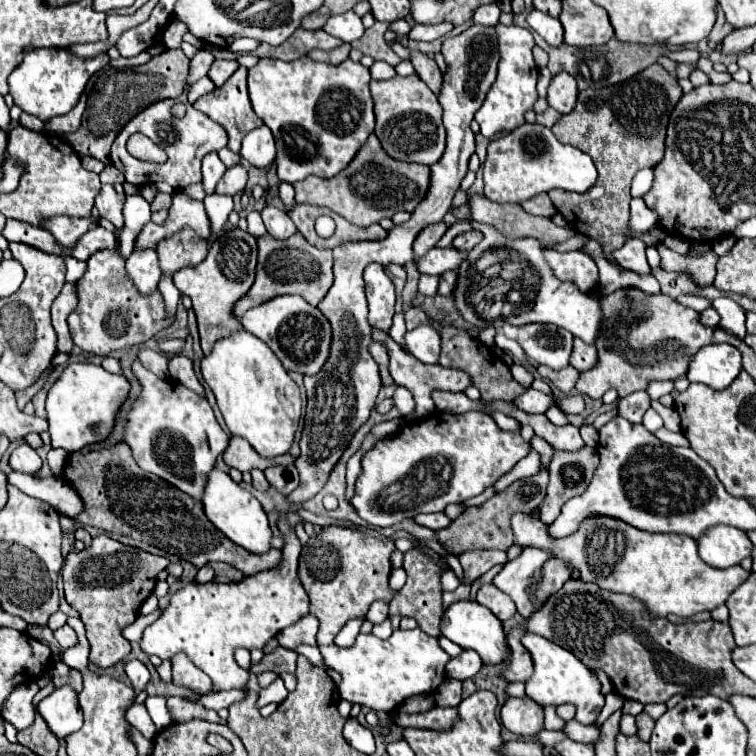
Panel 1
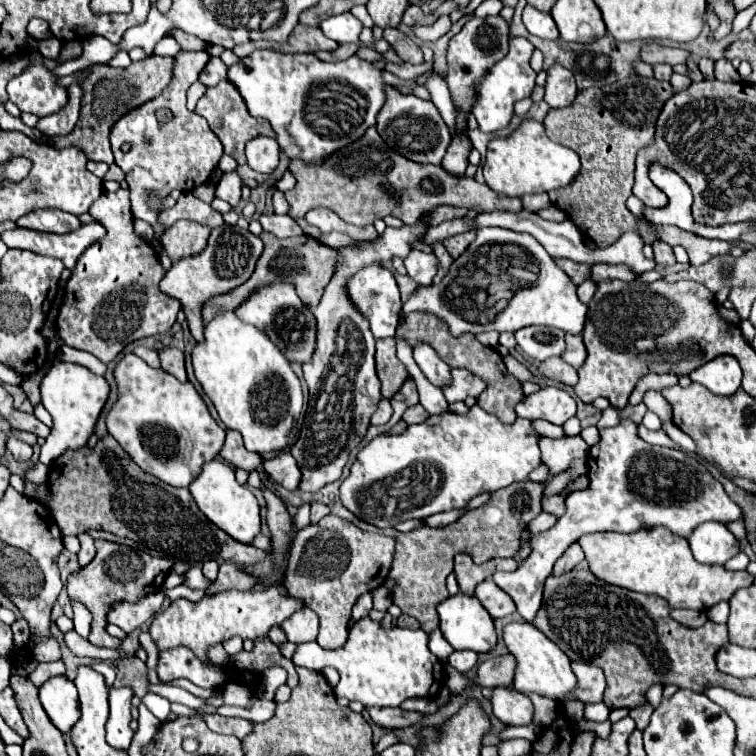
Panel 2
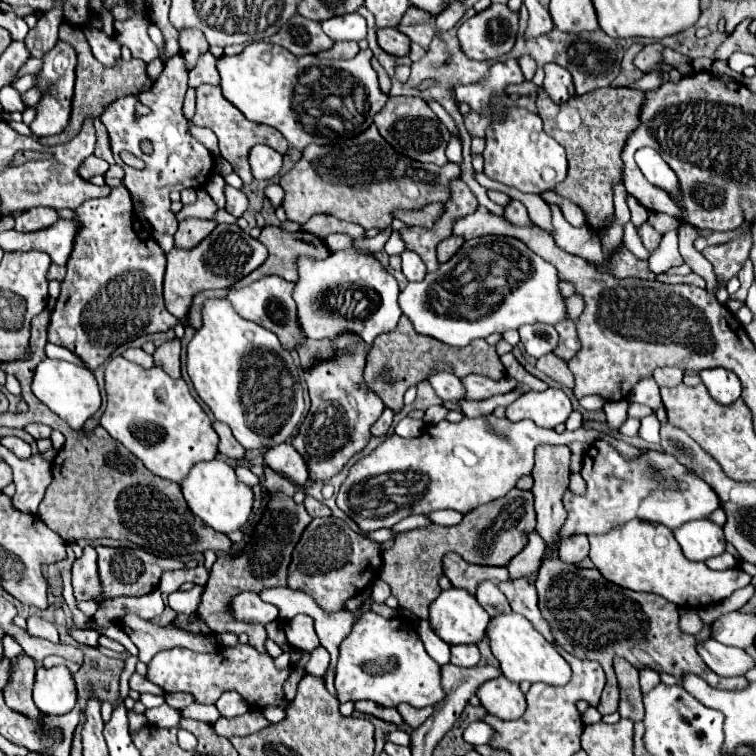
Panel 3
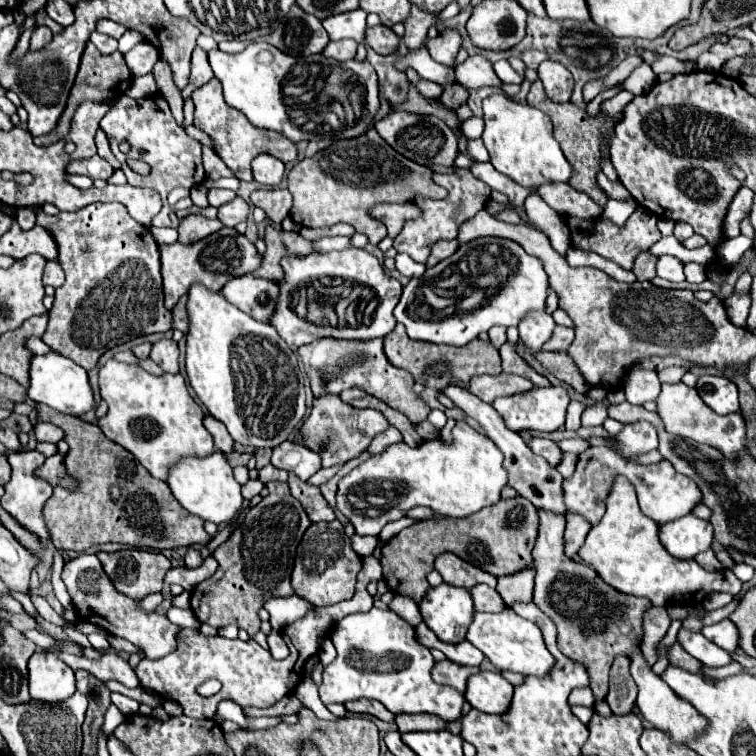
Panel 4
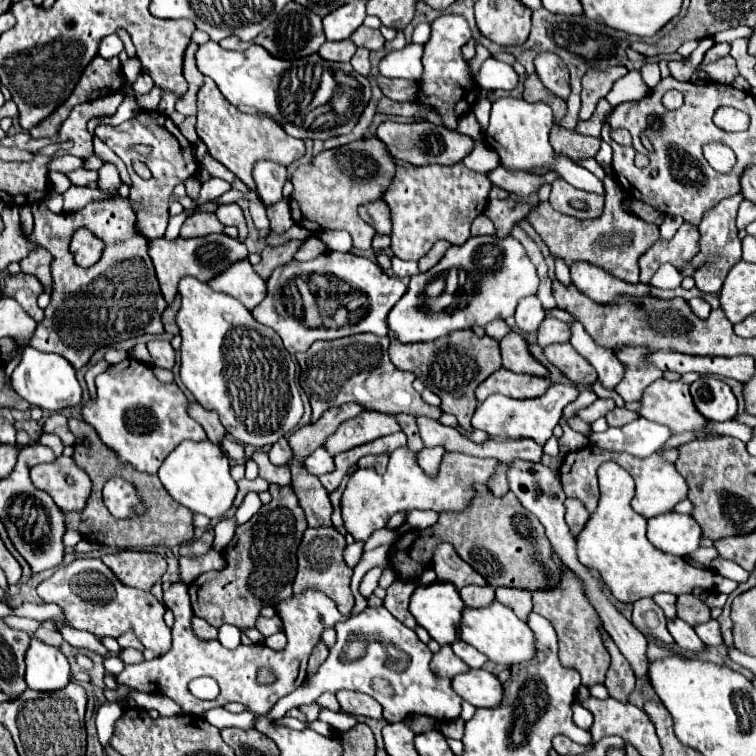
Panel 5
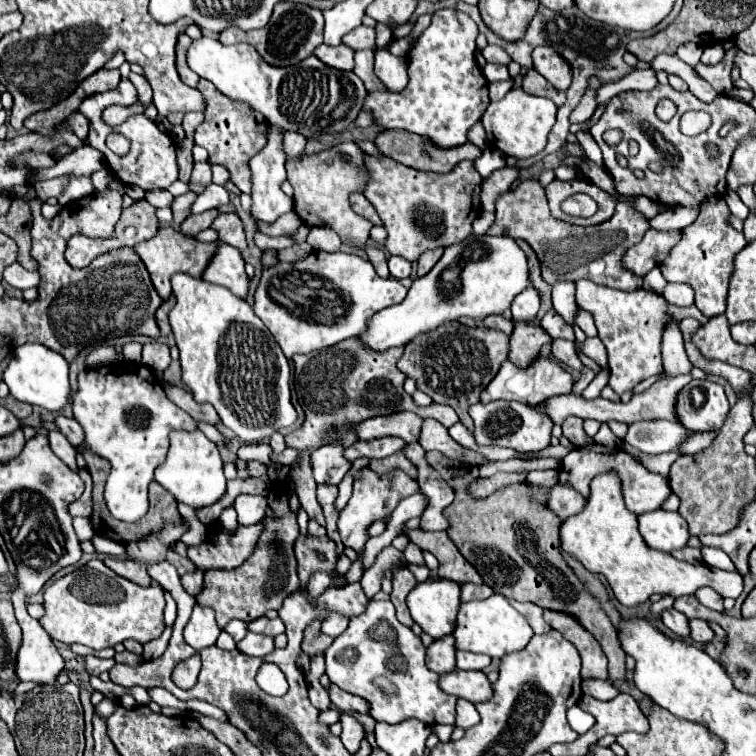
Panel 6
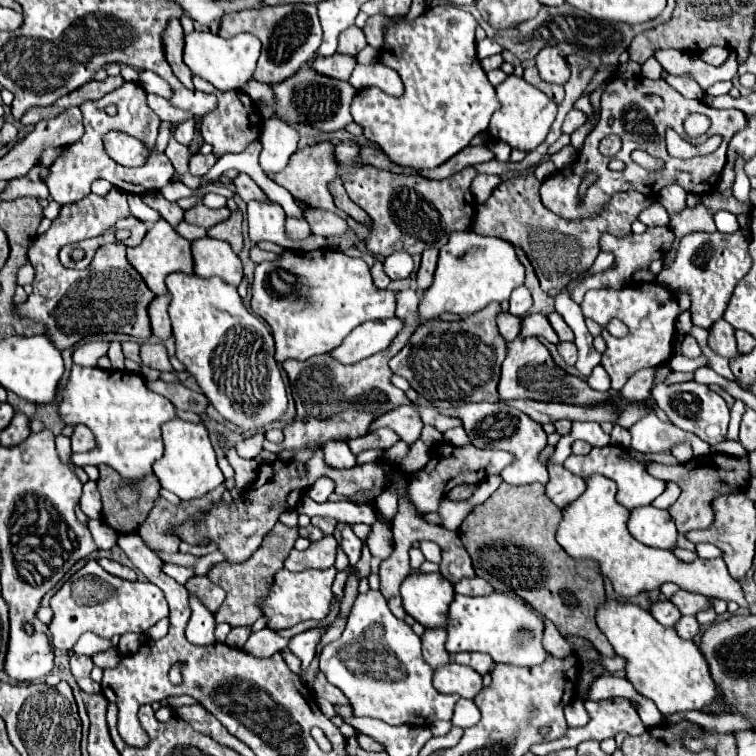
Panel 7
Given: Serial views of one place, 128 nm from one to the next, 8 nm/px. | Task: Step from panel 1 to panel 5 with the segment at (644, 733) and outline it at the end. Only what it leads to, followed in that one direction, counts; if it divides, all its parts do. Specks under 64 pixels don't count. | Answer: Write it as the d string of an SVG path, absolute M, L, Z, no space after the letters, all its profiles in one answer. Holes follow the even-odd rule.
M604 632L604 642L606 642L606 648L608 648L610 656L612 656L612 664L610 664L610 670L606 674L604 686L608 688L608 694L614 700L628 702L628 696L632 694L632 690L636 686L634 672L632 672L630 664L624 660L624 656L620 654L620 650L616 648L616 644L612 644L612 640L610 640L610 636L606 632Z

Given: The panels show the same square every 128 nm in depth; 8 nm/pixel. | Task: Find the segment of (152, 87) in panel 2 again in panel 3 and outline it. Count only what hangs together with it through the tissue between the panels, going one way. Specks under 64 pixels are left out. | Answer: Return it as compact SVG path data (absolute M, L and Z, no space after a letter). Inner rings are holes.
M60 24L60 40L68 42L74 50L76 50L76 58L78 58L78 64L76 64L76 88L74 88L74 100L72 100L72 118L70 118L70 124L64 132L56 134L56 136L46 136L46 138L40 138L38 142L44 144L44 146L56 146L56 144L64 144L68 140L72 140L86 118L92 118L94 120L94 126L96 126L96 134L98 134L98 146L94 150L94 156L106 160L108 164L114 164L114 158L112 158L112 150L110 150L110 140L108 140L108 132L104 128L104 124L100 122L100 116L102 112L118 98L122 96L128 96L128 94L140 94L140 92L146 92L150 90L150 86L154 84L154 80L146 74L146 62L144 60L130 60L130 62L120 62L118 66L112 66L112 68L104 68L90 52L90 46L86 42L86 36L80 28L72 28L72 24Z

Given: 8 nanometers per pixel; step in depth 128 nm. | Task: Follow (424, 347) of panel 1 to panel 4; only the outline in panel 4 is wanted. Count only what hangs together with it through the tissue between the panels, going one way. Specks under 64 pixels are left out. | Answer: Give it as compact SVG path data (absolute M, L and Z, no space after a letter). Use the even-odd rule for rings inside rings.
M446 386L442 390L444 396L448 396L458 408L462 408L470 418L474 418L486 432L486 436L490 440L496 442L496 446L502 450L504 454L504 466L510 472L510 486L518 490L520 496L528 498L536 508L544 508L544 510L552 510L552 512L566 512L564 502L562 502L562 476L556 468L552 468L544 458L536 456L526 444L524 440L510 428L506 428L502 416L492 408L492 404L482 402L478 396L474 396L468 388L460 388L460 386Z

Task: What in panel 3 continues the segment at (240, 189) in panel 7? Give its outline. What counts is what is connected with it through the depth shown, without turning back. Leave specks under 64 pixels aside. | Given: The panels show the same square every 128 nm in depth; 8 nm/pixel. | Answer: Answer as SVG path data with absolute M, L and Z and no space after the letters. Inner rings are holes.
M204 84L204 86L196 88L196 114L192 118L192 124L210 128L218 136L218 146L220 146L222 158L232 164L234 172L242 178L244 186L248 186L253 180L250 166L248 166L248 152L254 144L268 144L268 146L276 148L280 154L284 154L288 148L288 142L284 140L284 136L280 136L280 132L276 132L276 128L246 120L246 116L232 102L228 102L222 96L222 90L218 86Z

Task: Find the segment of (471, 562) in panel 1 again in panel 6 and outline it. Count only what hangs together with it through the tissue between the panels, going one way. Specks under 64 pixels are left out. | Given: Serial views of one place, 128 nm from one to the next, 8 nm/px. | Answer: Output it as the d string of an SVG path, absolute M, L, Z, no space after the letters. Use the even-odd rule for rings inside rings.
M406 530L408 538L420 546L422 550L428 550L438 558L440 562L440 578L454 580L458 584L482 584L480 574L472 564L464 560L464 556L458 552L454 542L448 538L446 532L424 532L424 530Z

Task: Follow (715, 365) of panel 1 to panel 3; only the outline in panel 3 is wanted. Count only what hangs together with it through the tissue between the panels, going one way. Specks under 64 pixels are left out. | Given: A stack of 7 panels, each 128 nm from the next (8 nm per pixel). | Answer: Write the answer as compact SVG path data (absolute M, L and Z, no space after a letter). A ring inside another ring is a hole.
M726 368L702 370L700 378L704 386L708 386L712 398L716 398L720 404L732 404L740 396L740 378Z

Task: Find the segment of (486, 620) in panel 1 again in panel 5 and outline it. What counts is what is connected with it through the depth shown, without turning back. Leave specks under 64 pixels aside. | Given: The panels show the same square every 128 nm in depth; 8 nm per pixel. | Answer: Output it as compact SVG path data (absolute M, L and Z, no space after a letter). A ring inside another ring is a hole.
M432 582L428 586L420 586L410 598L412 616L440 646L448 646L460 640L458 626L464 608L466 606L456 586L448 582Z

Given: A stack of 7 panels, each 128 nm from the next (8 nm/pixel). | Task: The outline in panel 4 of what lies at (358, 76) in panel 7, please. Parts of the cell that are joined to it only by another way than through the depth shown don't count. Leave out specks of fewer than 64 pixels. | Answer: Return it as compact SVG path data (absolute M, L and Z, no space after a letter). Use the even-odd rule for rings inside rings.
M422 46L422 48L418 48L418 50L412 50L404 60L396 62L396 68L398 68L398 70L414 68L424 80L436 82L436 84L440 84L440 86L456 84L454 68L444 68L444 64L434 62L434 60L430 58L426 46Z

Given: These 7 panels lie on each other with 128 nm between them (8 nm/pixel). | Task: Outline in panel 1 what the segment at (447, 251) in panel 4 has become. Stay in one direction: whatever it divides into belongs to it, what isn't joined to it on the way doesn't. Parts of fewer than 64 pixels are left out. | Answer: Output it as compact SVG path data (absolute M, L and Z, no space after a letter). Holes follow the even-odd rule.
M468 230L468 232L462 232L462 234L458 234L456 238L454 238L454 246L456 248L464 248L464 250L472 250L480 240L482 240L484 236L482 236L482 232L480 230Z

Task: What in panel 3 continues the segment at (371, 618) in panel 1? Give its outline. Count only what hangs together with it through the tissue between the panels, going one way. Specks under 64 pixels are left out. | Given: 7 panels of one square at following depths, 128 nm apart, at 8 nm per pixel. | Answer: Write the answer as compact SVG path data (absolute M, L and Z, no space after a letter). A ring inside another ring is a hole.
M378 580L374 586L372 586L372 600L378 602L378 604L384 604L386 598L390 596L390 588L384 580Z

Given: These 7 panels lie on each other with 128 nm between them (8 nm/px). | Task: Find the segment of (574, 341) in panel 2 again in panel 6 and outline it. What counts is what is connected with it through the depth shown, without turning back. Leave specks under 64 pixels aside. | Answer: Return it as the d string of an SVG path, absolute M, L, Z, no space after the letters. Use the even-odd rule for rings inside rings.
M548 310L548 312L544 314L544 318L540 320L540 326L550 334L552 340L556 340L556 338L574 340L574 330L572 330L572 326L566 324L556 310Z

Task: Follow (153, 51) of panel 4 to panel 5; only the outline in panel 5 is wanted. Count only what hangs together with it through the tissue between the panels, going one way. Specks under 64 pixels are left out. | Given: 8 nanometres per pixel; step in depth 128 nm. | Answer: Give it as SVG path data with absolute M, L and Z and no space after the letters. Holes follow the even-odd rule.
M128 58L126 62L124 62L124 66L122 66L122 70L124 70L124 76L126 76L126 80L132 84L140 74L142 74L142 64L140 64L140 58Z

